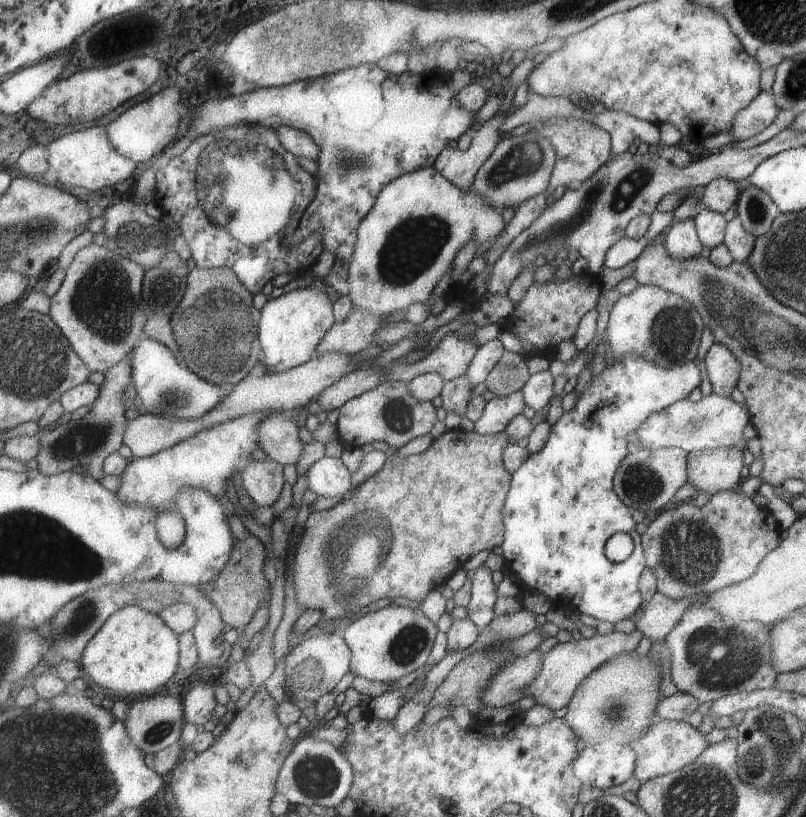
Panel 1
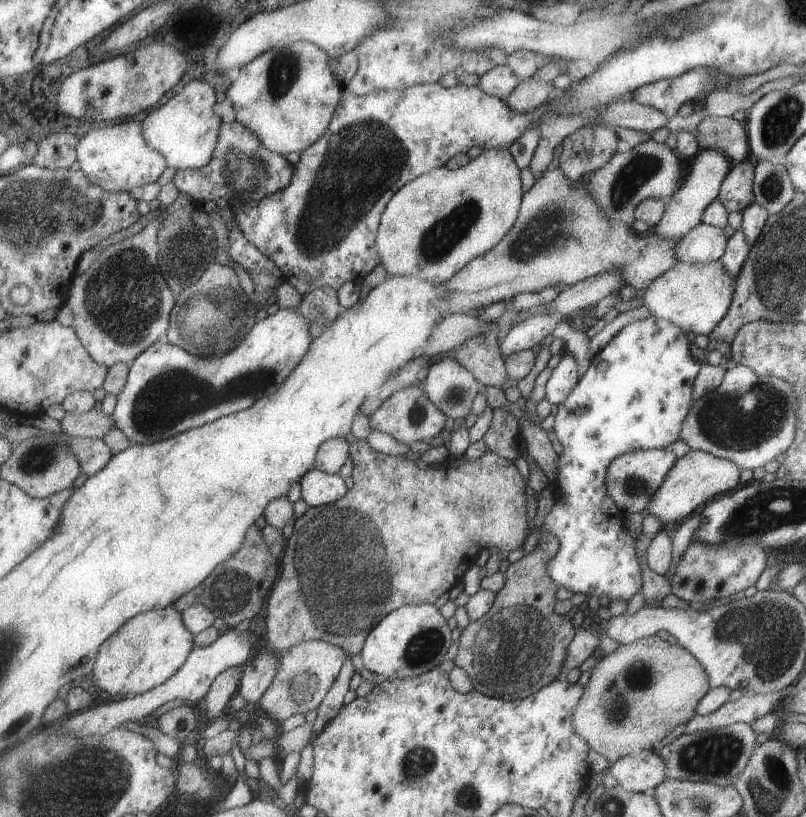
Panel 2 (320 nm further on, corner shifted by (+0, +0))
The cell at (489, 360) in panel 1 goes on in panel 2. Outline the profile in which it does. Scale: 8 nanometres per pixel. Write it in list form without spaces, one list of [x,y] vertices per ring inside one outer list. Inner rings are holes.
[[[559,313],[541,314],[527,319],[525,322],[515,324],[501,340],[503,359],[514,352],[531,349],[537,346],[545,336],[552,334],[554,326],[563,317]]]

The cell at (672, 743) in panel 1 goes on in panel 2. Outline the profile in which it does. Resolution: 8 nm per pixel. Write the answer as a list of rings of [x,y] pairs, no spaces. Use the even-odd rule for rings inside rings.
[[[733,723],[718,729],[681,734],[667,746],[657,746],[655,751],[664,762],[669,779],[731,787],[738,774],[748,765],[757,744],[755,736],[749,723]]]

